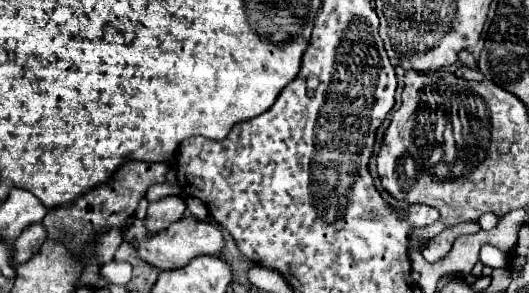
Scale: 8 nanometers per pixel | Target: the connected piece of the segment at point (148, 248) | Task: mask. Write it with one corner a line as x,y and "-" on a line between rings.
132,218
124,226
124,240
136,242
138,256
144,262
148,262
148,264
158,266
160,270
184,268
192,258
202,256
202,254
220,256
222,254
222,248
224,248
224,236
222,236
220,228
214,222
210,222
210,220
194,220
194,218
178,220
168,230
164,230
164,234
156,234
156,236
146,236
144,222
138,220
138,218

